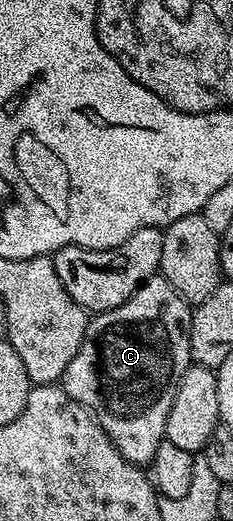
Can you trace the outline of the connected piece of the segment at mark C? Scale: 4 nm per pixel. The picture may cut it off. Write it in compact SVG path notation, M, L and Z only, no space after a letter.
M162 275L151 276L122 306L93 315L88 321L78 354L70 358L62 377L62 387L74 402L88 409L114 446L132 464L151 465L158 446L164 439L166 418L186 370L193 363L190 350L190 326L193 309L187 300L166 282Z

